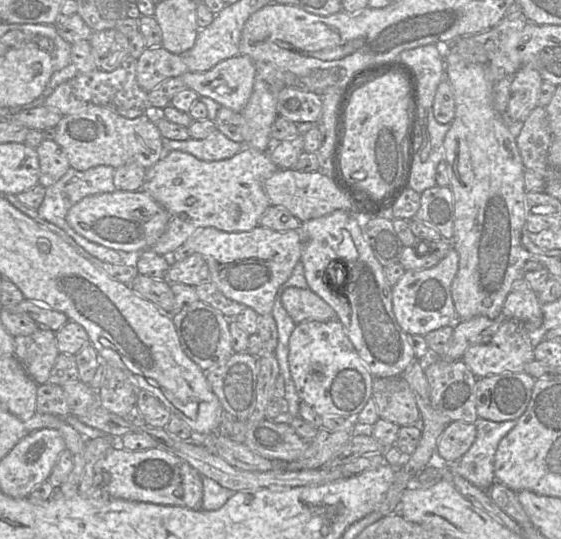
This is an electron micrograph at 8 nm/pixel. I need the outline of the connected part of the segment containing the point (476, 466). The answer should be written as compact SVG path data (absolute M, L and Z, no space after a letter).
M478 417L474 423L477 433L473 444L459 461L451 463L455 466L455 473L483 491L488 489L494 483L493 463L498 444L513 429L515 424L515 420L493 422Z

